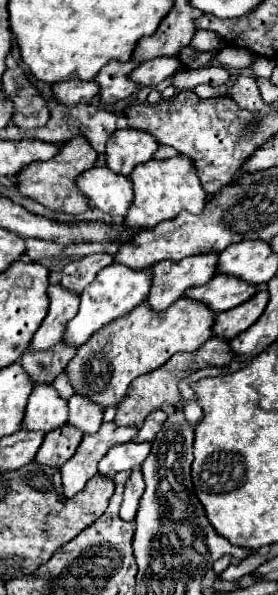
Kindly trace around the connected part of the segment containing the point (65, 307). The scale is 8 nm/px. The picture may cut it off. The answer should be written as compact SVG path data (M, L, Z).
M49 284L47 296L51 300L49 314L41 322L39 330L35 332L31 350L47 350L55 346L63 338L67 322L77 314L77 308L79 308L77 292L71 292L61 284Z

